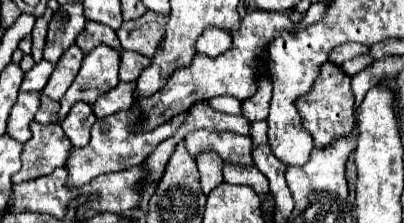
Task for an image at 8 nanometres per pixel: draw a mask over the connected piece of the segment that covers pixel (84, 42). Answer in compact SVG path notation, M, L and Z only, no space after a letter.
M87 21L85 31L77 37L77 45L81 47L81 51L87 55L89 51L93 51L97 45L109 45L115 51L121 53L119 47L119 39L115 35L115 31L111 31L111 27L103 27L103 23L95 23L95 21Z

